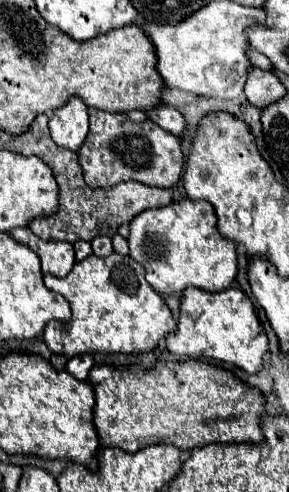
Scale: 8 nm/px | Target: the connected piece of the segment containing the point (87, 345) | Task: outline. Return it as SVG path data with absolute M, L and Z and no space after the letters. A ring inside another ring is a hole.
M112 252L106 258L90 254L86 260L76 262L68 276L44 276L50 290L62 294L72 310L68 322L48 322L42 340L54 354L72 358L84 352L124 352L136 354L158 346L160 338L176 330L176 320L166 306L164 298L146 282L146 270L130 258Z

